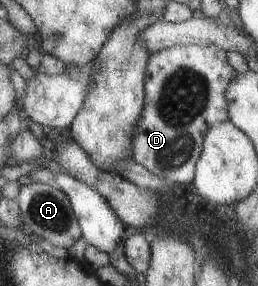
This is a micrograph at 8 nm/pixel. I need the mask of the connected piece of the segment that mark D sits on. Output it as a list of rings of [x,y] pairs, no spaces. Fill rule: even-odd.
[[[176,45],[152,52],[144,76],[144,108],[132,132],[132,161],[166,182],[192,182],[206,132],[230,118],[226,90],[234,78],[228,52],[218,46]]]

